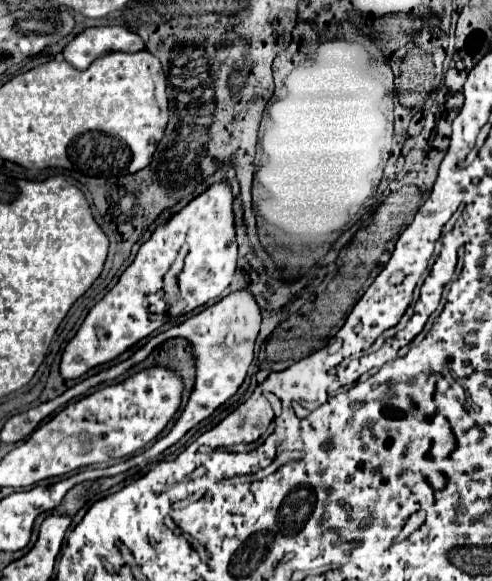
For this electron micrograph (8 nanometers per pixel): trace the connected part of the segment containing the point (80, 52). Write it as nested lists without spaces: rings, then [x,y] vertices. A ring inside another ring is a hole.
[[[101,26],[101,28],[85,28],[81,34],[77,34],[65,48],[63,58],[79,68],[85,70],[95,58],[107,54],[107,52],[139,52],[143,50],[143,40],[123,28],[123,26]]]

